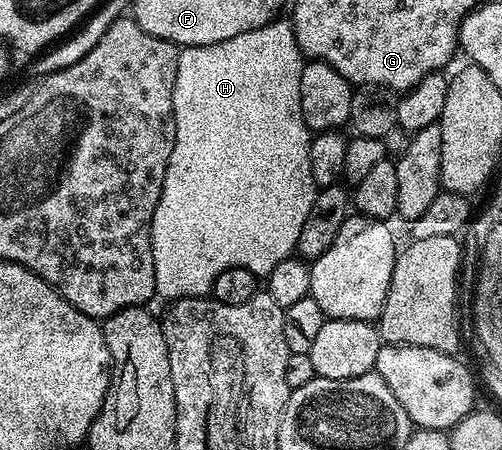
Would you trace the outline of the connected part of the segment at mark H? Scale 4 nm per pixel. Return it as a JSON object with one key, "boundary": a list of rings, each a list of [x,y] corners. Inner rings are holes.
{"boundary":[[[276,18],[257,30],[237,34],[237,38],[225,38],[225,42],[213,42],[205,46],[183,48],[179,53],[177,82],[173,86],[173,118],[175,119],[175,141],[173,154],[169,154],[169,166],[165,170],[165,182],[157,210],[151,223],[151,249],[155,271],[155,294],[161,301],[174,302],[190,296],[206,297],[221,270],[250,268],[255,275],[265,278],[277,266],[277,262],[288,259],[297,249],[297,238],[301,238],[301,226],[313,210],[316,187],[313,170],[309,170],[309,146],[312,133],[305,126],[301,114],[301,70],[305,57],[299,51],[290,19]]]}

